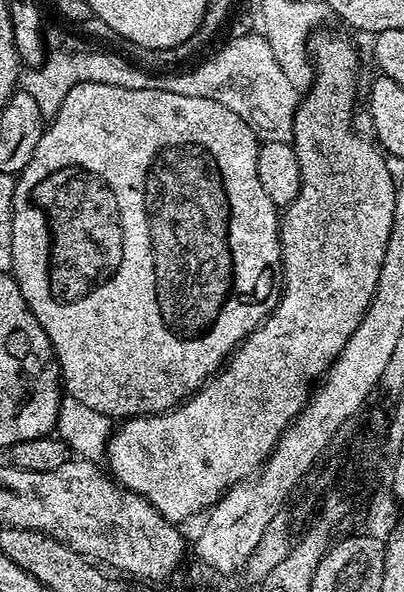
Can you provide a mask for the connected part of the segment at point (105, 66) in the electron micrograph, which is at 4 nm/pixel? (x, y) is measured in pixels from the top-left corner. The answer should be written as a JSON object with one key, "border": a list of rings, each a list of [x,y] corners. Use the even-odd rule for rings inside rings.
{"border":[[[263,33],[240,34],[232,38],[217,54],[209,53],[201,66],[193,65],[193,70],[183,72],[149,72],[125,58],[119,52],[107,54],[104,50],[91,48],[86,52],[55,51],[49,53],[42,65],[28,68],[21,73],[19,85],[34,101],[46,120],[58,116],[66,92],[78,84],[114,84],[118,88],[154,88],[158,92],[178,92],[178,96],[202,96],[202,100],[214,100],[226,104],[254,132],[261,143],[291,142],[294,132],[296,109],[300,106],[301,91],[290,84],[273,49],[264,38]],[[196,66],[196,67],[195,67]],[[188,70],[188,71],[187,71]],[[184,73],[185,74],[180,74]]]}

